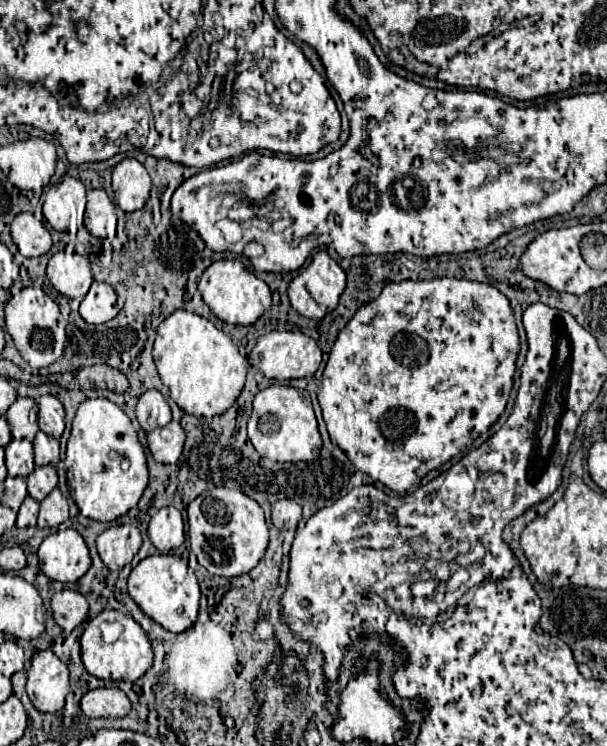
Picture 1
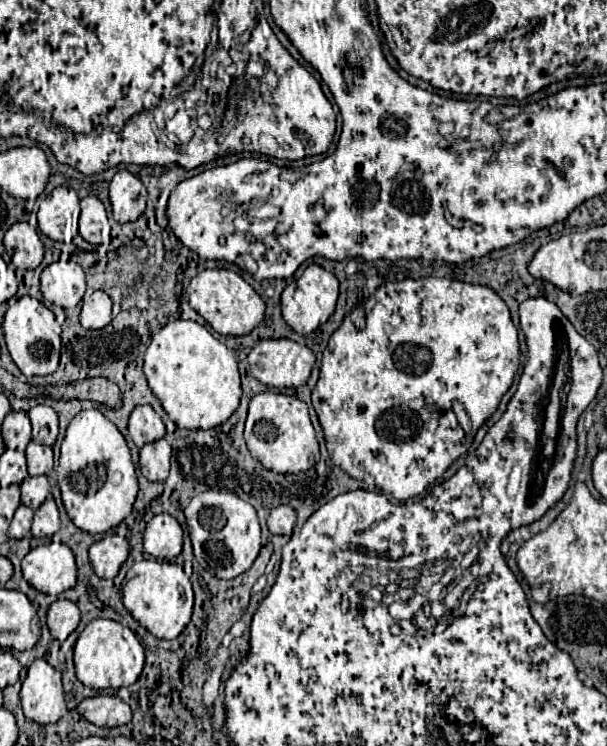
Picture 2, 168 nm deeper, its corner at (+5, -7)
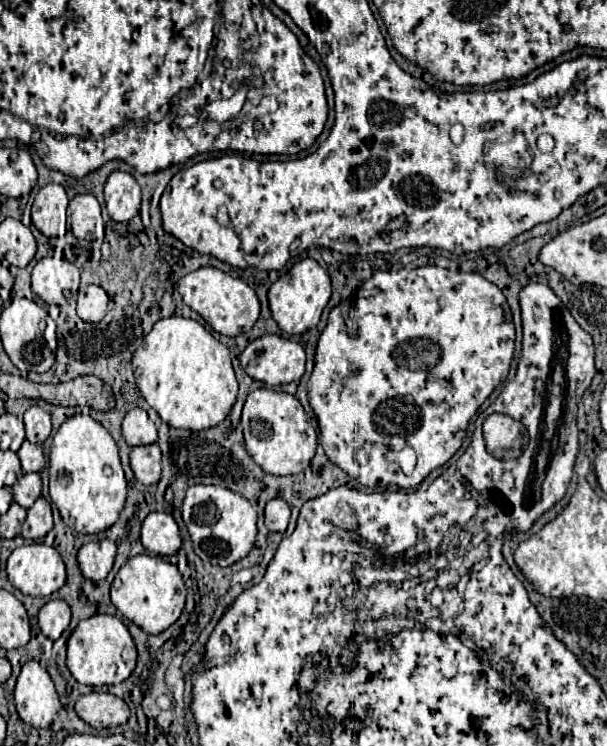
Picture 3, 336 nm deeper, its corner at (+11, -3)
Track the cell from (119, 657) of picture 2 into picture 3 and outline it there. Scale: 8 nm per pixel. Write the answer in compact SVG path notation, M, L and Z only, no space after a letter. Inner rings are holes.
M96 614L82 620L68 640L68 670L80 684L102 686L124 682L136 666L134 640L118 616Z

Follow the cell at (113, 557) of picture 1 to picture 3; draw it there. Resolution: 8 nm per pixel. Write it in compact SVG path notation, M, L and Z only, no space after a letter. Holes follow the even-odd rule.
M108 538L98 540L98 542L88 542L78 550L78 566L80 572L84 574L84 578L98 582L104 580L108 576L108 572L112 570L114 564L114 556L116 556L116 544Z

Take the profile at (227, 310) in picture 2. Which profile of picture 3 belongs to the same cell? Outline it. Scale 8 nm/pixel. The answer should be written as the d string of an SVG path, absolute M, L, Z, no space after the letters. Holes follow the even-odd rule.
M198 268L178 280L178 292L194 312L198 312L216 332L224 336L238 336L252 330L260 316L260 302L256 292L242 280L232 278L230 274L218 268Z

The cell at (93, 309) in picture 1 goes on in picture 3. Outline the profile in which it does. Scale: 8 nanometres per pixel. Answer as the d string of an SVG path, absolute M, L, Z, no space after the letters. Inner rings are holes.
M82 286L78 292L78 316L84 322L100 322L106 316L108 294L100 286Z

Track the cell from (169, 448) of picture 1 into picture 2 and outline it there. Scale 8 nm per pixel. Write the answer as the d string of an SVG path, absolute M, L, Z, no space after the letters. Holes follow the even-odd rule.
M164 438L146 444L140 450L140 470L142 470L142 474L150 482L166 480L166 476L170 472L170 456L172 456L172 448Z

